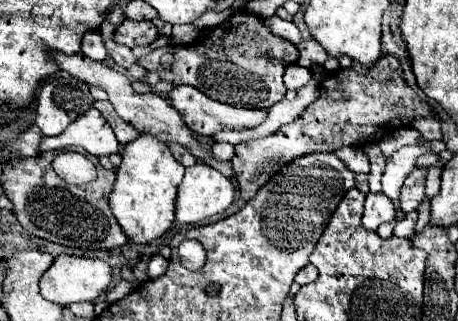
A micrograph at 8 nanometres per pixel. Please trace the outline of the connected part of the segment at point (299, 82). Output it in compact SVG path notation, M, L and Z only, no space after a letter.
M297 64L287 66L285 76L283 76L283 82L285 82L287 90L299 90L299 88L303 88L309 80L311 80L311 70L309 70L309 68L303 68L303 66L297 66Z

